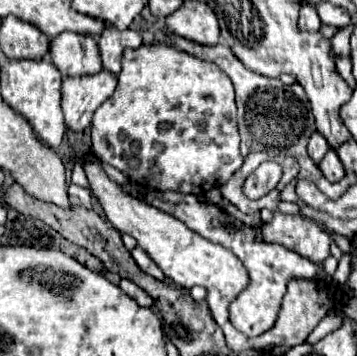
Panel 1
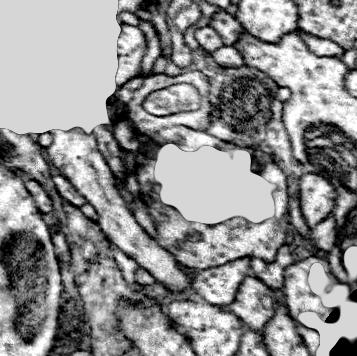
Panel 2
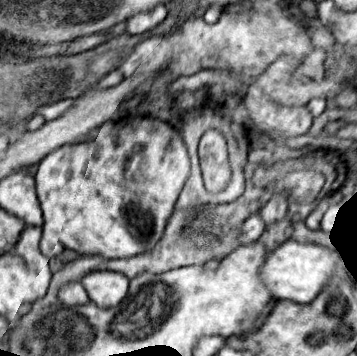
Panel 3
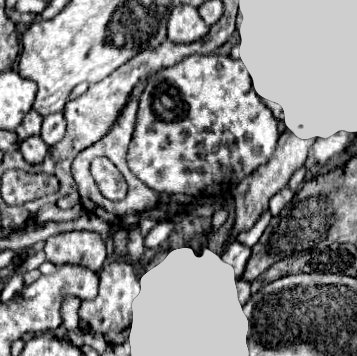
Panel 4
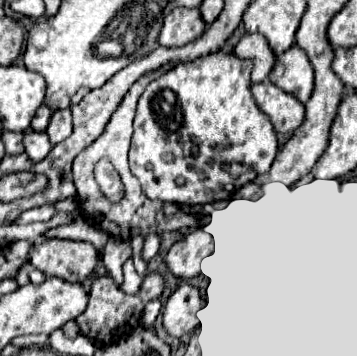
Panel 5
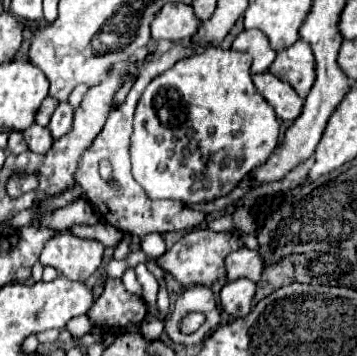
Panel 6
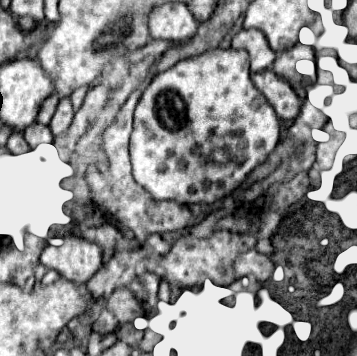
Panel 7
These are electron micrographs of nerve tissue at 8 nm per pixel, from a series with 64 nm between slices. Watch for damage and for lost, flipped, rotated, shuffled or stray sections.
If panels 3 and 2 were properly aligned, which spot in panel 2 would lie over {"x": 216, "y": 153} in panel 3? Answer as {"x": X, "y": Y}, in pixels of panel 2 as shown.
{"x": 164, "y": 99}

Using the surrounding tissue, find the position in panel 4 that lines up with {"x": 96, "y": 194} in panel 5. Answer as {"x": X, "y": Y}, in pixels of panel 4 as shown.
{"x": 97, "y": 190}

